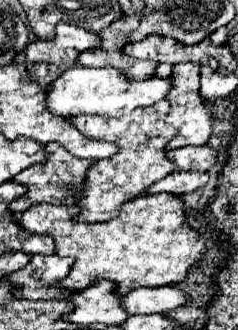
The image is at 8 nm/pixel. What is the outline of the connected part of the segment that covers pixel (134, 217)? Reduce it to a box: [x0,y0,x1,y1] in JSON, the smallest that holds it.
[20,194,206,296]

